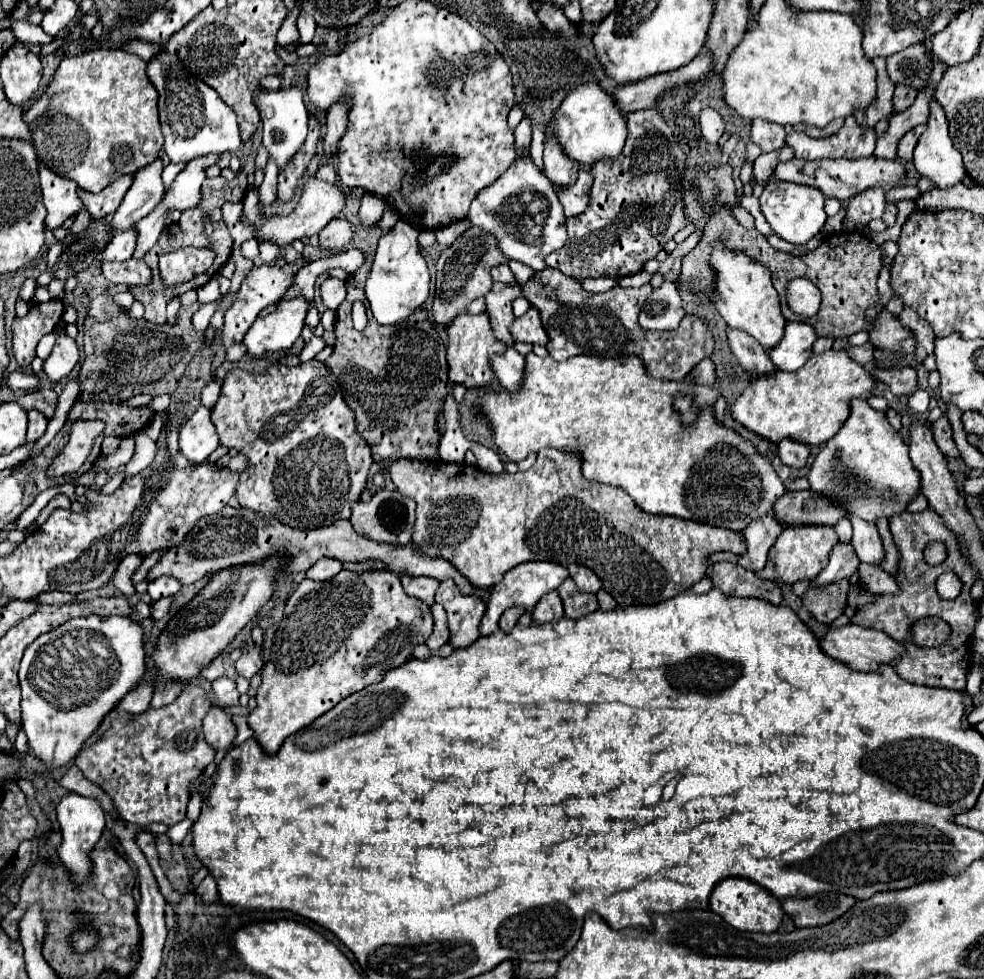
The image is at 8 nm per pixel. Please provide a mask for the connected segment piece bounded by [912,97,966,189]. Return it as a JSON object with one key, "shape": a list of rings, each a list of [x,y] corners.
{"shape":[[[932,97],[930,99],[930,115],[926,121],[926,131],[922,133],[916,149],[914,149],[914,167],[918,169],[920,175],[932,179],[940,189],[944,187],[952,187],[956,183],[960,183],[966,177],[966,169],[962,165],[962,155],[954,149],[950,137],[948,137],[948,121],[946,115],[942,113],[942,107],[938,105],[938,101]]]}

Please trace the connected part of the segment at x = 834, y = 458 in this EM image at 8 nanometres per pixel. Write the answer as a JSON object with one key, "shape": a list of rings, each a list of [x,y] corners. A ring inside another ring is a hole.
{"shape":[[[862,399],[850,401],[850,417],[818,453],[810,469],[808,481],[814,491],[820,491],[830,499],[838,499],[846,507],[850,517],[856,515],[872,523],[876,521],[876,517],[892,517],[892,515],[904,513],[906,505],[920,493],[920,473],[914,469],[908,457],[908,445],[902,441],[898,431],[888,423],[886,415],[880,411],[874,411]]]}

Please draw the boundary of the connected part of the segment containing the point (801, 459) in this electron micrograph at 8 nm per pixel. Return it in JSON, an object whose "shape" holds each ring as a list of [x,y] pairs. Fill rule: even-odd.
{"shape":[[[782,441],[778,445],[778,455],[780,455],[784,465],[800,469],[800,467],[806,467],[810,449],[806,445],[802,445],[802,443],[796,443],[796,441]]]}

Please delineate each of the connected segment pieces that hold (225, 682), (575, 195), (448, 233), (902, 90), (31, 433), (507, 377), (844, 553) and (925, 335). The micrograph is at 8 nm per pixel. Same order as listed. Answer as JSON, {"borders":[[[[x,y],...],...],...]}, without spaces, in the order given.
{"borders":[[[[220,677],[212,683],[212,689],[214,689],[214,695],[216,695],[216,703],[222,705],[222,707],[232,707],[238,703],[238,689],[236,689],[236,683],[228,677]]],[[[580,171],[578,181],[570,185],[570,189],[556,189],[560,203],[564,205],[566,217],[574,217],[586,211],[586,205],[590,201],[590,185],[592,185],[590,171]]],[[[464,219],[462,223],[448,225],[446,229],[438,229],[438,231],[436,231],[436,239],[438,239],[438,243],[442,243],[444,247],[448,247],[448,245],[452,245],[452,243],[456,241],[456,237],[458,237],[460,233],[464,233],[464,229],[468,229],[468,227],[470,227],[470,221]]],[[[896,85],[896,91],[894,91],[894,113],[902,113],[906,111],[916,99],[916,91],[914,89],[906,89],[906,85]]],[[[28,411],[28,435],[26,435],[28,441],[36,441],[38,437],[42,437],[46,427],[48,427],[48,419],[42,417],[42,413]]],[[[506,349],[498,357],[490,357],[490,365],[494,365],[494,375],[498,383],[508,391],[518,391],[520,381],[524,377],[524,357],[514,349]]],[[[838,543],[830,553],[828,567],[814,579],[812,587],[848,579],[850,575],[854,575],[858,571],[858,565],[860,565],[860,561],[858,561],[858,555],[854,553],[854,547],[850,543]]],[[[908,307],[902,311],[900,319],[902,319],[902,325],[906,325],[912,331],[912,335],[916,339],[916,355],[914,355],[914,359],[918,363],[922,363],[934,351],[934,333],[932,333],[930,325],[926,321],[922,321],[918,317],[918,313],[910,311]]]]}

